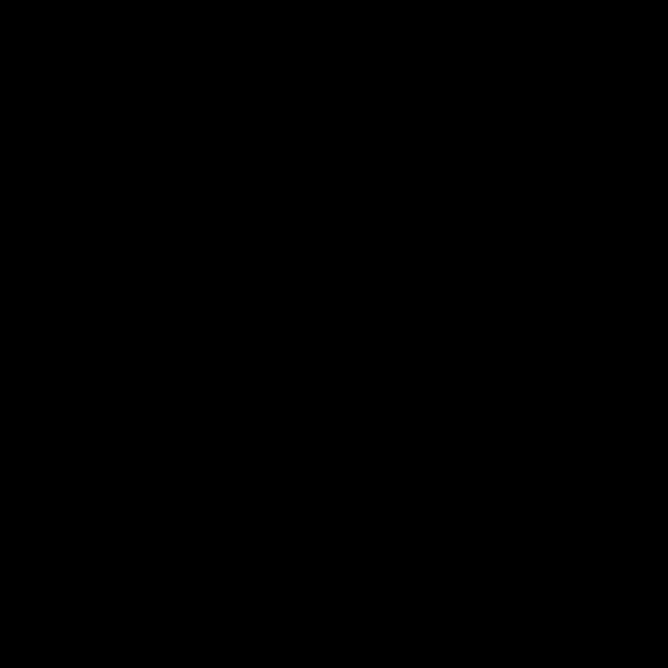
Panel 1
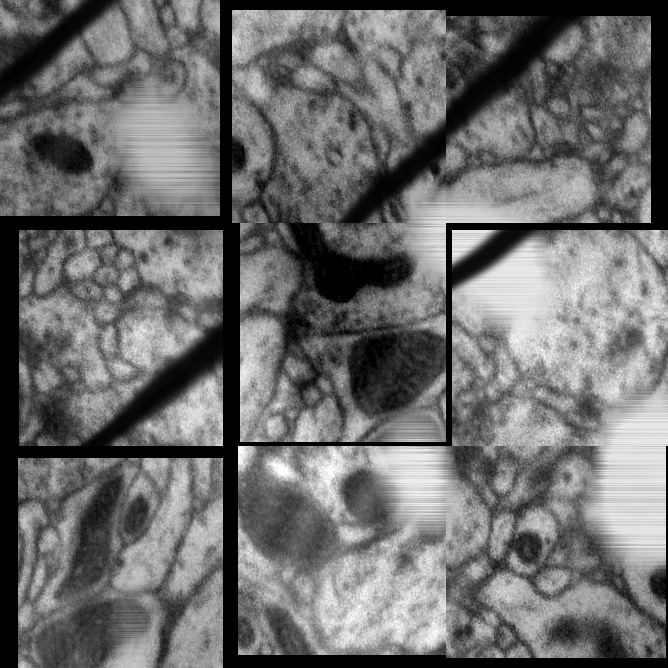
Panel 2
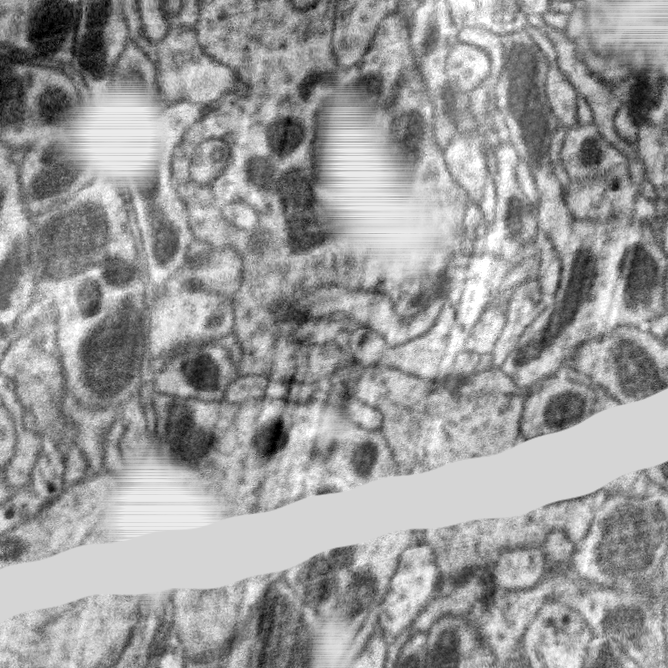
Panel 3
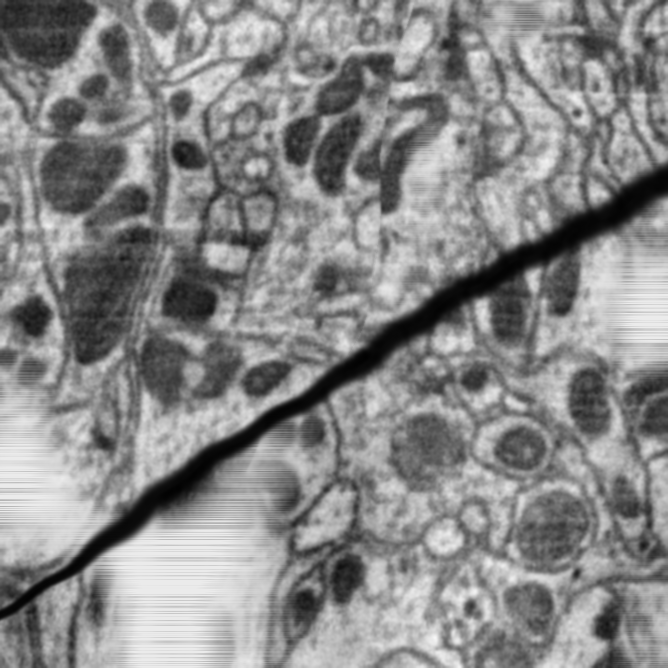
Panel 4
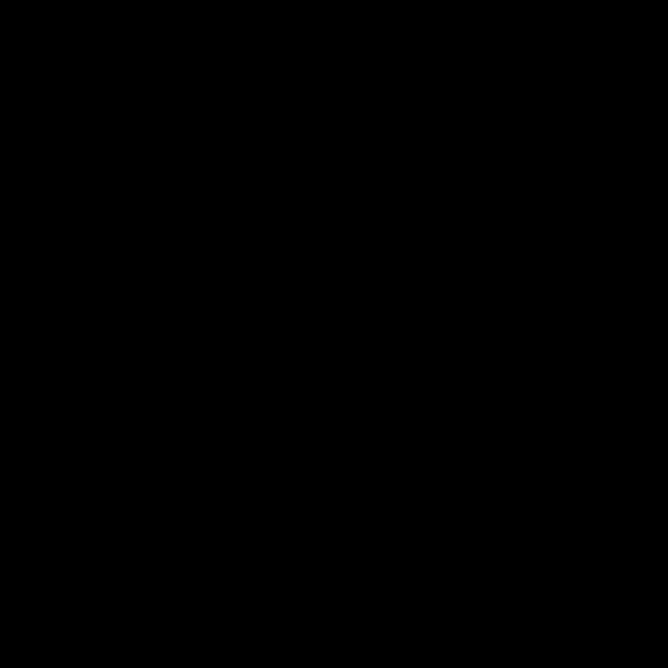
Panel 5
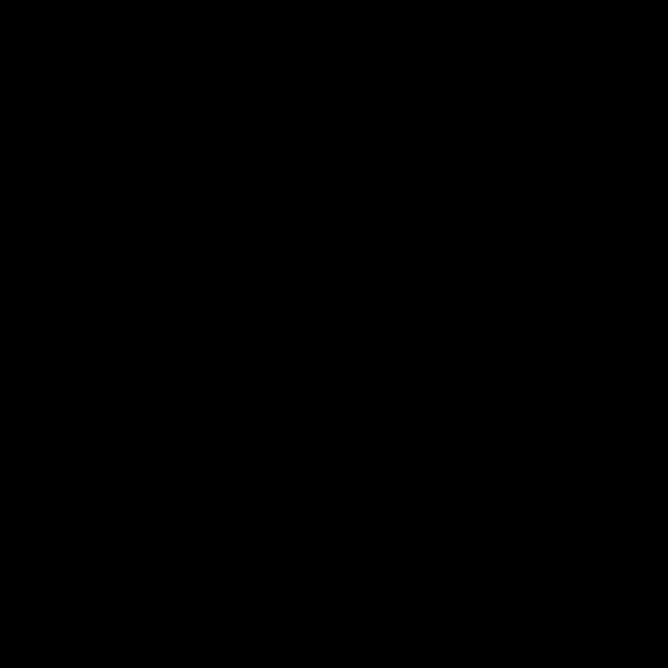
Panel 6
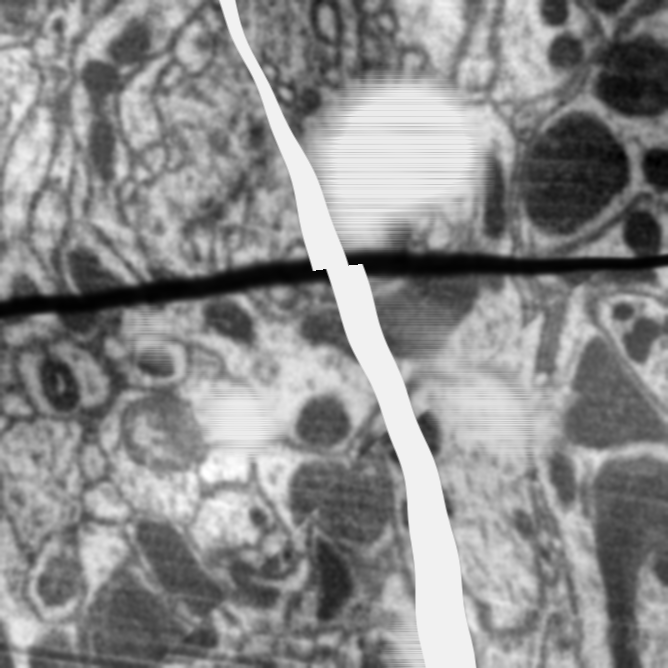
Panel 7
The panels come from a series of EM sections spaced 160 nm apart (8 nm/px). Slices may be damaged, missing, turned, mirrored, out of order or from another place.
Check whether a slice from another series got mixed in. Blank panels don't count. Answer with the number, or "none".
2

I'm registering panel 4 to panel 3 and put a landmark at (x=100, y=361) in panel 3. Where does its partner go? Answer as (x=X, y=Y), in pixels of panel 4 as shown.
(x=101, y=291)

